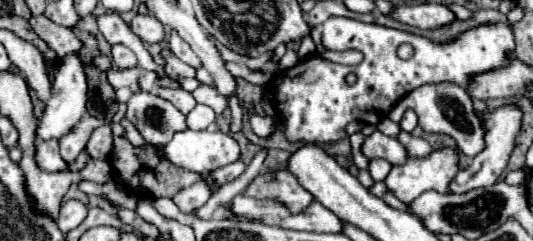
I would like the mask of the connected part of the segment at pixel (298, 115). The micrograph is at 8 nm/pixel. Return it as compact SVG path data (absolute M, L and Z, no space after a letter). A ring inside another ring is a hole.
M348 17L328 19L324 23L322 45L332 51L356 49L364 53L364 59L360 65L336 65L320 55L312 55L302 59L292 69L276 75L270 91L274 93L278 117L282 123L286 123L286 137L290 141L330 143L344 139L344 127L350 121L378 125L408 91L424 83L454 81L466 87L470 75L504 67L508 63L506 53L514 49L512 29L506 25L482 25L478 29L466 31L450 45L438 45L420 35L382 25L370 25ZM400 43L410 43L414 47L414 55L408 61L402 61L396 55ZM348 73L358 77L354 85L346 83Z

